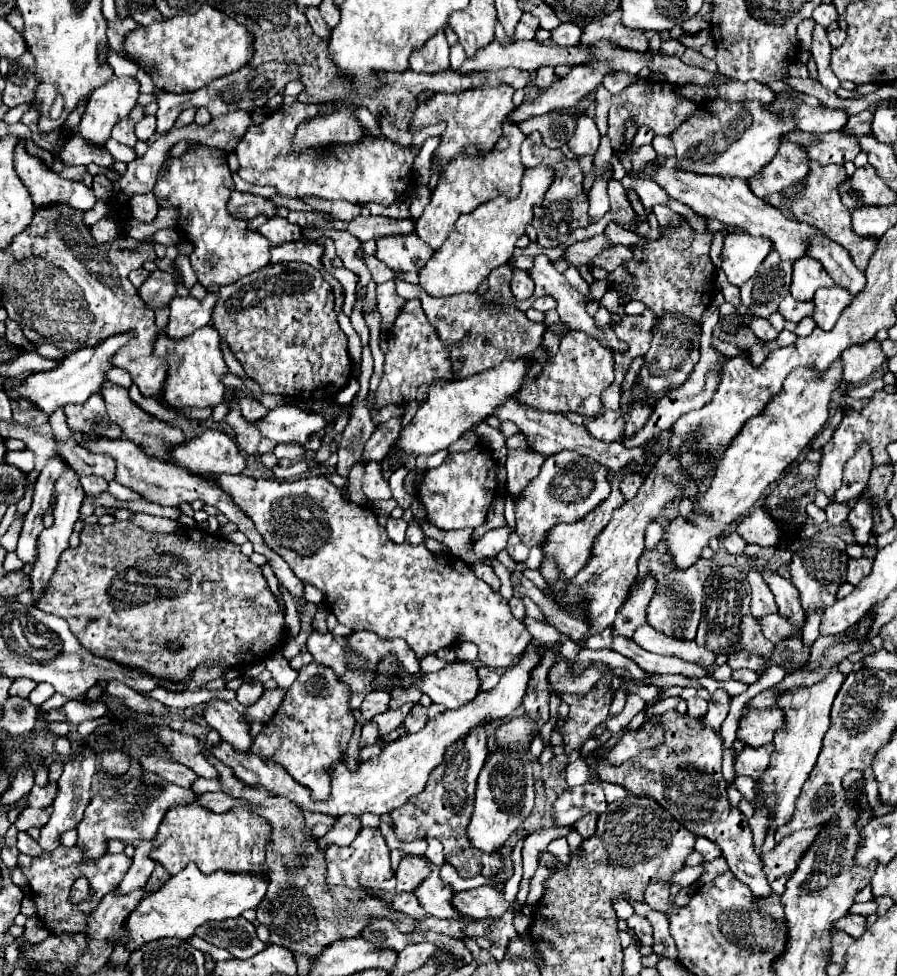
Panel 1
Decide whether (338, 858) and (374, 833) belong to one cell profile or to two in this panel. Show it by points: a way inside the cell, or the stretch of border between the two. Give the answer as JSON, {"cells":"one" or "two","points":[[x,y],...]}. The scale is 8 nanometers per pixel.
{"cells":"one","points":[[338,860],[346,865]]}

